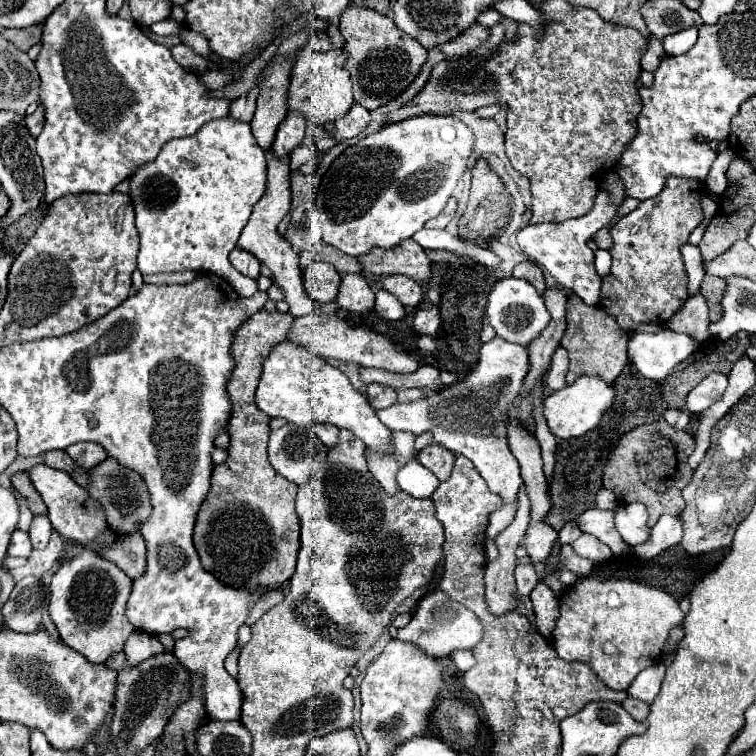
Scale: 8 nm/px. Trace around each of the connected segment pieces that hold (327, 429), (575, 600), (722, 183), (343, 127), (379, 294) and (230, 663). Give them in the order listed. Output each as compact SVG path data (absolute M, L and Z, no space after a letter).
M316 423L316 425L312 425L312 429L322 439L322 443L326 447L336 445L336 441L338 441L338 429L334 429L332 425L326 425L326 423Z
M580 577L574 585L570 585L560 595L560 615L556 619L556 627L552 631L552 645L560 659L564 661L582 661L590 665L590 669L598 675L598 679L614 691L628 689L636 675L658 663L662 655L662 645L668 639L668 631L684 621L684 613L678 607L678 601L662 589L648 587L630 579L592 579Z
M730 149L718 153L716 161L712 163L710 167L710 173L706 175L706 185L708 185L708 191L714 195L714 197L720 197L720 193L728 187L728 179L726 179L726 171L728 171L728 165L730 161L734 159L734 153Z
M354 103L352 111L348 113L348 117L344 117L342 121L334 123L334 127L336 127L334 139L336 141L346 141L346 139L358 137L368 127L368 123L370 123L370 113Z
M378 289L376 291L376 313L388 321L396 321L396 319L402 319L404 317L404 307L398 299L394 297L388 297L388 293L384 289Z
M236 647L232 652L229 653L229 655L224 661L225 669L228 671L230 675L232 675L234 679L236 679L238 675L239 654L240 654L240 651L238 651L238 648Z

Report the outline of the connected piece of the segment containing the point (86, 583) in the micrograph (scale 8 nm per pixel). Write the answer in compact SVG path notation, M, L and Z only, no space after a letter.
M82 549L76 557L64 561L52 575L50 583L50 617L58 627L62 641L82 653L90 663L106 663L106 659L122 651L126 639L136 631L126 621L126 601L130 595L130 579L110 561L102 561L92 549Z

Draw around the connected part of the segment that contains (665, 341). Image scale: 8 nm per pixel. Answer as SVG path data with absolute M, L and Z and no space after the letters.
M662 327L658 333L632 333L628 357L636 369L654 381L662 381L670 371L696 351L698 343L686 335Z

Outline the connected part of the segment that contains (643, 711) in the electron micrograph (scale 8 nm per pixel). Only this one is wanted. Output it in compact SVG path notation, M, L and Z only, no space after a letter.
M626 697L626 701L622 701L622 707L638 721L646 721L646 717L650 713L650 705L644 701L638 701L634 697Z

